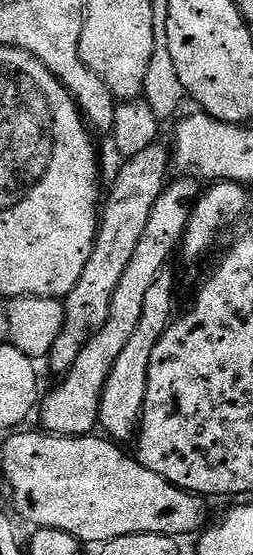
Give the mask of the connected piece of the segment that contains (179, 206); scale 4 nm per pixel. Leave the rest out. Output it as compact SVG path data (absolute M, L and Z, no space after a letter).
M196 176L175 177L166 184L159 199L155 199L155 207L151 207L151 219L147 219L139 247L135 247L135 255L131 255L131 263L127 271L123 271L119 287L115 287L115 299L111 299L111 315L107 315L107 323L91 335L83 351L79 351L79 359L75 359L73 366L58 380L61 382L46 397L44 394L39 405L40 428L44 432L57 433L61 437L88 437L98 428L101 388L107 383L107 375L111 375L111 367L115 367L115 359L119 359L127 339L131 339L139 323L139 315L143 315L143 299L147 299L147 290L151 283L155 283L161 270L170 264L173 252L176 249L178 252L185 224L189 222L189 216L203 192L202 182Z

